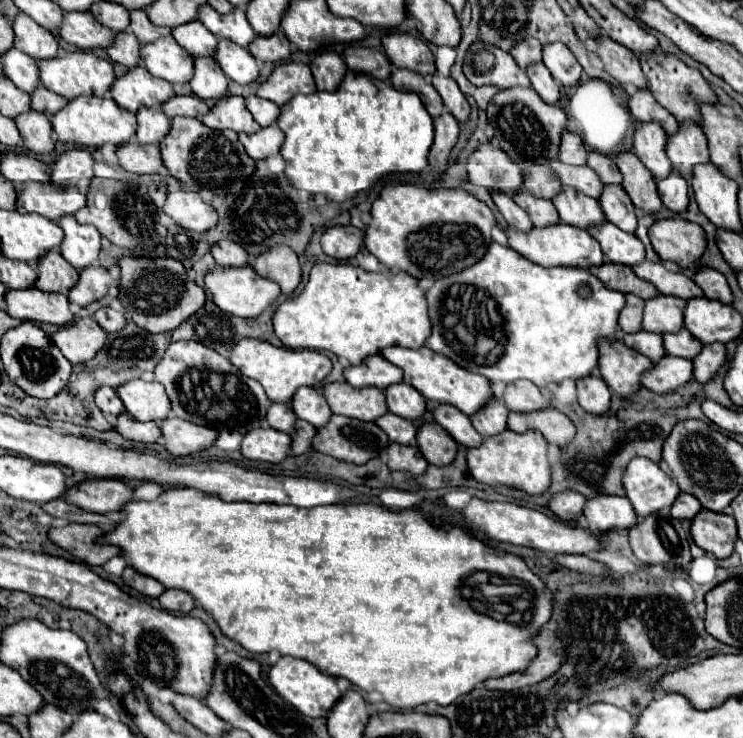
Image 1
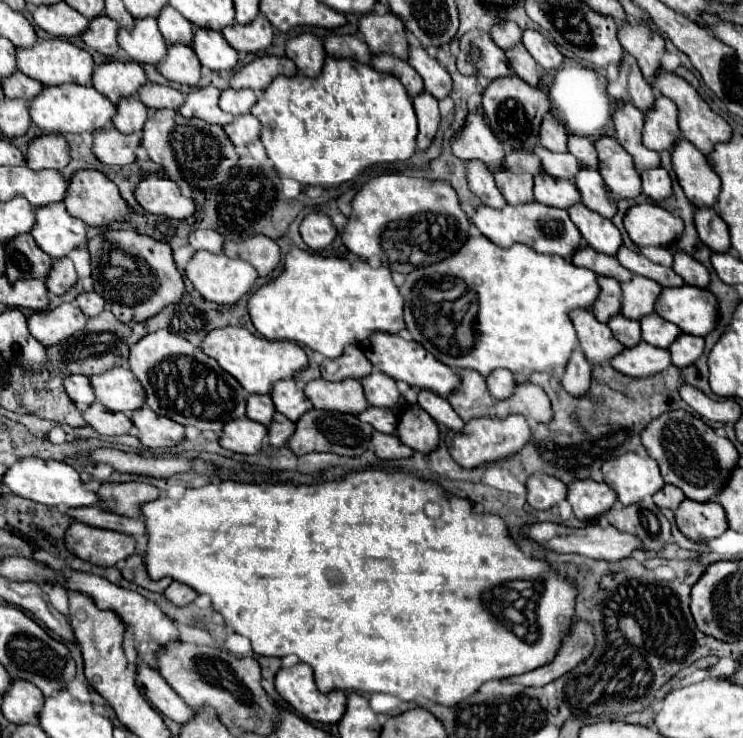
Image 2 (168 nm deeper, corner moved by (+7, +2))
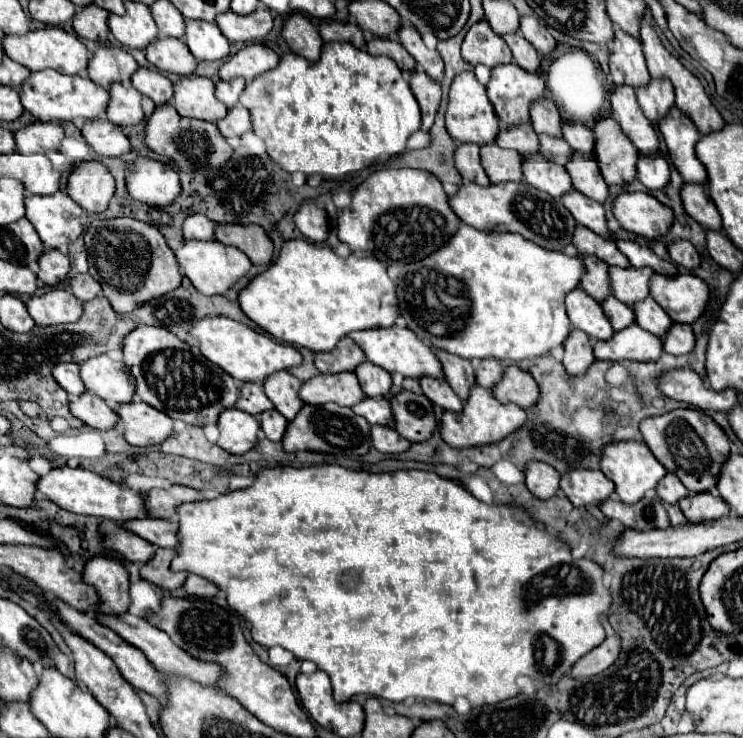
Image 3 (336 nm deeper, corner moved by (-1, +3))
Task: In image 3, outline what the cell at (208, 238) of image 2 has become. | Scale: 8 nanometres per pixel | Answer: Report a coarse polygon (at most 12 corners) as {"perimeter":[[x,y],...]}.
{"perimeter":[[202,213],[184,219],[184,241],[214,239],[214,221]]}

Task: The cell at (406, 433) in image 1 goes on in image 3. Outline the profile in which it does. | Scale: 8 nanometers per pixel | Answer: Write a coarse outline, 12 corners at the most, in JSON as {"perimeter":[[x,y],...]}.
{"perimeter":[[364,397],[352,407],[370,425],[392,425],[384,397]]}

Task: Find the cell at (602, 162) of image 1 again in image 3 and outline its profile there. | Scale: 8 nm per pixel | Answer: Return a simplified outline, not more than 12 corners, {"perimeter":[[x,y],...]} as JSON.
{"perimeter":[[562,123],[562,137],[574,151],[590,155],[592,131],[584,123]]}

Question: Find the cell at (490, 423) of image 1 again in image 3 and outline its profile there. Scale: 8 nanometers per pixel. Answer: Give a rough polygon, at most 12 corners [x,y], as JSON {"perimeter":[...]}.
{"perimeter":[[432,347],[444,379],[466,401],[474,367],[444,349]]}

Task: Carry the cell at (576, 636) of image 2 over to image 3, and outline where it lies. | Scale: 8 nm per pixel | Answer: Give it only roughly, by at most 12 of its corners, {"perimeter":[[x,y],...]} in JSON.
{"perimeter":[[604,621],[606,641],[586,653],[574,677],[606,671],[620,655],[622,641]]}

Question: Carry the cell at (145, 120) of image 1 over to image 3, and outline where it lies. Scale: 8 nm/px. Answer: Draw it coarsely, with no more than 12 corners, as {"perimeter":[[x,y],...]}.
{"perimeter":[[112,83],[106,115],[114,125],[144,121],[142,95]]}

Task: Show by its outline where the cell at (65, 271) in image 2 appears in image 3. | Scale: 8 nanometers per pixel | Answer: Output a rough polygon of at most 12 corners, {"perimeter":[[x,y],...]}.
{"perimeter":[[46,249],[36,273],[44,285],[60,285],[70,271],[70,257]]}

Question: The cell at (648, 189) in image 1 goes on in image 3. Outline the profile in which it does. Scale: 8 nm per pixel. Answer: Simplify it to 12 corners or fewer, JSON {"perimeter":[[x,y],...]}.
{"perimeter":[[612,117],[596,121],[594,159],[608,185],[636,179],[638,149]]}

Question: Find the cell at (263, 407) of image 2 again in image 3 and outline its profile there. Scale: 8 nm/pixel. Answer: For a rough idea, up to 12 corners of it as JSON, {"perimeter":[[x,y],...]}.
{"perimeter":[[242,383],[234,407],[260,415],[274,405],[264,395],[262,383]]}

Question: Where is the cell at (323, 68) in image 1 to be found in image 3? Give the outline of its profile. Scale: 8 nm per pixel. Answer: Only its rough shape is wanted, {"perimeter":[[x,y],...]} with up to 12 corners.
{"perimeter":[[302,13],[284,21],[290,51],[316,61],[324,41]]}

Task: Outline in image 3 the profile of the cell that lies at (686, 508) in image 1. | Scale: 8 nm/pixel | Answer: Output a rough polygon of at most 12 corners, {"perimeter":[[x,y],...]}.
{"perimeter":[[666,473],[656,485],[664,503],[672,505],[688,495],[680,479]]}

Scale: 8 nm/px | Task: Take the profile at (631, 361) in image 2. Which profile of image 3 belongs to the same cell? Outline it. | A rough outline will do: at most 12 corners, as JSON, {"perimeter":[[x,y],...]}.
{"perimeter":[[632,323],[594,341],[606,361],[654,361],[662,341]]}

